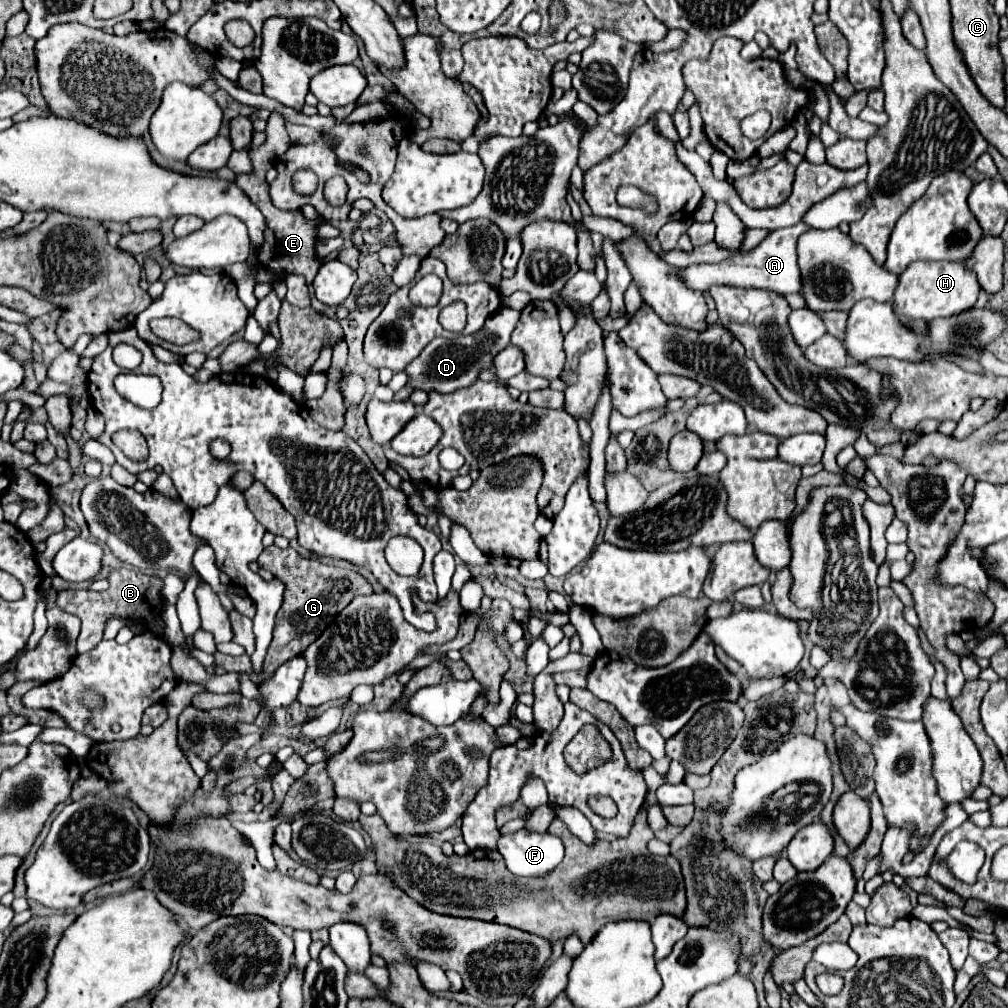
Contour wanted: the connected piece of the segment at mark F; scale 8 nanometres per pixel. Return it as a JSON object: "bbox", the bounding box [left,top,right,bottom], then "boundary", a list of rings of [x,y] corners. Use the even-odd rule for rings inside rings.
{"bbox":[496,829,564,877],"boundary":[[[520,829],[500,835],[496,849],[504,857],[508,871],[516,877],[546,877],[564,857],[564,845],[558,835]]]}

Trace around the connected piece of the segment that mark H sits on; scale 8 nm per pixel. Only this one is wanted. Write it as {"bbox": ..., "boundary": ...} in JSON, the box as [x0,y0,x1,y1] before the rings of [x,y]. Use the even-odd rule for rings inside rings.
{"bbox":[894,261,980,319],"boundary":[[[914,261],[908,265],[906,273],[898,277],[898,287],[894,291],[896,311],[916,319],[936,319],[962,313],[976,303],[980,293],[980,283],[976,273],[966,267],[966,261]]]}

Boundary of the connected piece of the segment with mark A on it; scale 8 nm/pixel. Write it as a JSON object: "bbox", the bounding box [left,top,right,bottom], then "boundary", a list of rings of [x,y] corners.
{"bbox":[678,223,808,293],"boundary":[[[796,223],[792,227],[774,229],[766,235],[764,241],[760,241],[750,251],[738,251],[732,253],[728,259],[720,263],[700,263],[700,265],[688,265],[678,271],[678,277],[696,291],[708,291],[712,285],[732,285],[732,287],[756,287],[756,289],[770,289],[776,293],[800,293],[800,269],[796,265],[796,239],[808,231],[806,225]]]}

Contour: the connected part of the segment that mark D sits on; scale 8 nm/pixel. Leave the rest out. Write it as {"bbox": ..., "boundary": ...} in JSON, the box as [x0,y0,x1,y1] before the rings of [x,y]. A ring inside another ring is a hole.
{"bbox":[394,307,520,401],"boundary":[[[502,307],[502,309],[498,309],[498,313],[492,313],[486,319],[484,327],[474,335],[466,335],[466,337],[460,335],[460,337],[454,337],[454,339],[442,339],[442,337],[434,339],[406,367],[408,383],[406,383],[406,387],[402,387],[394,395],[394,399],[398,399],[398,401],[408,399],[414,389],[422,389],[426,393],[430,393],[430,391],[454,393],[456,389],[470,387],[478,379],[482,369],[492,367],[492,359],[496,357],[496,353],[502,351],[510,343],[510,333],[514,331],[514,325],[518,323],[518,317],[520,317],[520,311]]]}

